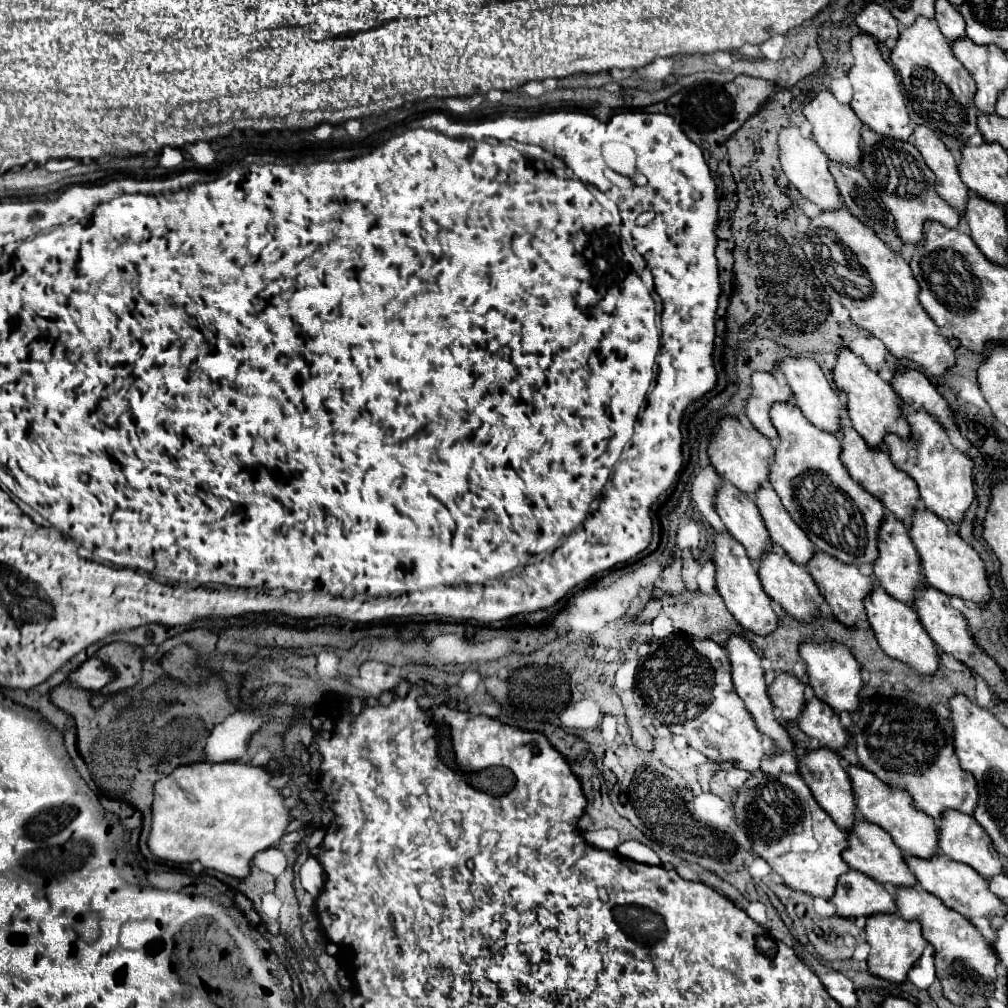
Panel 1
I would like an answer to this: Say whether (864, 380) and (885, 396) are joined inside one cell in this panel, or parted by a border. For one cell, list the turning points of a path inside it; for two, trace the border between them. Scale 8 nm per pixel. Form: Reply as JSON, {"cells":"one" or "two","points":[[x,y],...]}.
{"cells":"one","points":[[878,386]]}

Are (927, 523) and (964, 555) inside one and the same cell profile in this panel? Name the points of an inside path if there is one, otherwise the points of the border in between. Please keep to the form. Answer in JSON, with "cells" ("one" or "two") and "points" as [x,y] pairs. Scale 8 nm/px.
{"cells":"one","points":[[941,541],[962,552]]}

